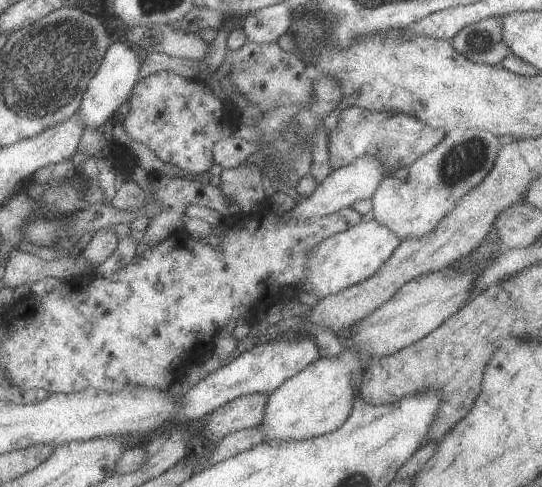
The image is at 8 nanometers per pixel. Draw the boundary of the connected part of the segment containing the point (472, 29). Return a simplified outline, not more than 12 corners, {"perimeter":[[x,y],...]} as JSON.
{"perimeter":[[499,17],[468,24],[450,40],[474,63],[498,65],[511,51]]}

